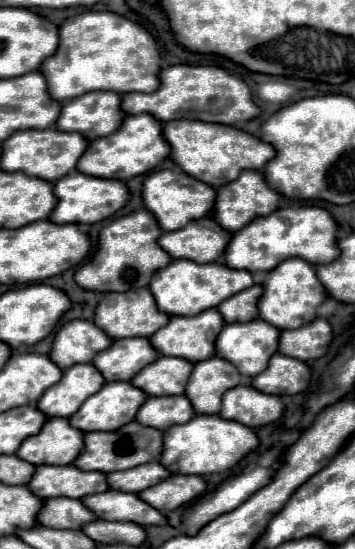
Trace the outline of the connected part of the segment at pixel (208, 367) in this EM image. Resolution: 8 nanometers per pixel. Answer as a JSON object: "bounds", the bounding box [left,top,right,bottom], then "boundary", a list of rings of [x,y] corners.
{"bounds":[185,357,241,415],"boundary":[[[213,357],[195,365],[185,395],[189,397],[195,413],[215,415],[219,413],[219,399],[223,399],[223,391],[229,391],[239,383],[241,375],[237,367],[227,363],[227,359]]]}

